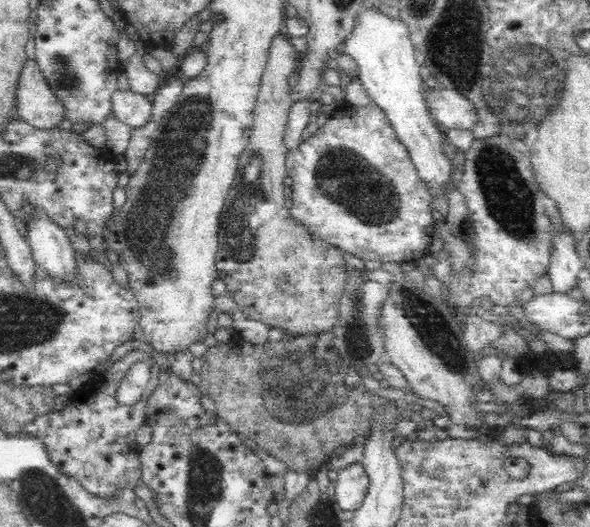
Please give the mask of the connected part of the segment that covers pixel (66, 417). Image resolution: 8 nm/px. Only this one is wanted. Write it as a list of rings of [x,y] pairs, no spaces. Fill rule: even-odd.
[[[131,350],[116,361],[108,372],[96,373],[74,393],[63,410],[36,414],[32,420],[24,422],[22,430],[38,437],[46,445],[54,466],[75,478],[88,493],[106,495],[109,492],[108,484],[133,488],[141,474],[140,446],[136,432],[140,426],[147,424],[149,400],[160,377],[160,367],[152,354],[146,350]],[[134,360],[145,360],[151,366],[152,385],[142,400],[131,408],[124,408],[116,404],[115,390],[122,374]]]

